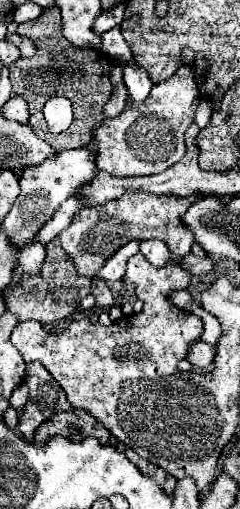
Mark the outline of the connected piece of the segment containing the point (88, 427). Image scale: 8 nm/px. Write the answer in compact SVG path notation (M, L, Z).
M79 408L59 412L53 418L49 418L47 422L43 422L43 426L39 426L39 430L35 430L35 442L43 444L43 440L47 440L49 436L55 436L55 434L61 434L75 442L79 442L87 436L93 436L103 444L109 442L107 428L101 422L97 422L91 414L87 414L85 410L79 410Z

